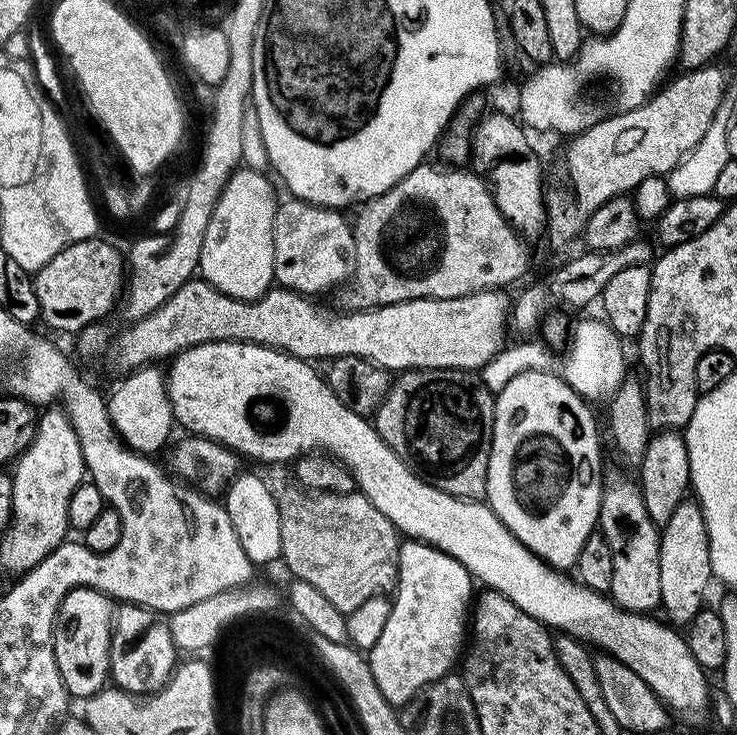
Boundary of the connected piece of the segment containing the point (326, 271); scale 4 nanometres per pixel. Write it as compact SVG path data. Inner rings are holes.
M295 198L281 199L276 206L274 218L274 280L281 288L289 288L301 296L316 298L319 292L328 292L339 286L350 276L352 259L352 224L344 221L339 211L334 208L320 208L317 204L307 204Z

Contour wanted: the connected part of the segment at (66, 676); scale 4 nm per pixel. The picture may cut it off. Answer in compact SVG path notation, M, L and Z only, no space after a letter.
M75 588L62 598L56 626L52 629L52 649L69 697L91 697L105 687L110 676L108 663L113 623L113 601L98 588Z

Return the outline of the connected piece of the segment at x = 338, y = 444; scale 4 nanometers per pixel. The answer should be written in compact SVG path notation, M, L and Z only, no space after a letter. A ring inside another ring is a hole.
M223 340L213 344L199 344L178 352L171 357L166 368L166 383L168 397L172 403L172 415L175 423L180 424L188 434L204 436L216 440L225 447L231 448L237 456L252 460L261 460L264 464L284 464L295 462L305 454L312 454L315 448L321 448L321 453L330 454L331 459L347 468L352 475L355 487L363 492L366 498L396 527L397 532L409 540L418 540L421 544L444 552L454 558L472 576L473 581L484 583L485 589L500 592L514 606L518 606L530 618L549 630L565 636L574 636L577 640L601 653L613 656L622 662L673 713L700 712L708 704L708 680L705 669L694 662L694 654L690 654L690 646L683 635L680 636L675 627L669 626L663 619L643 612L627 612L619 608L603 592L595 592L579 580L563 571L551 568L545 560L540 560L510 530L498 517L492 513L487 503L476 498L451 496L434 485L426 483L416 475L386 446L384 439L377 434L375 427L365 417L354 414L328 389L327 379L315 372L313 365L287 352L279 352L277 348L263 348L261 344L243 344L237 340Z

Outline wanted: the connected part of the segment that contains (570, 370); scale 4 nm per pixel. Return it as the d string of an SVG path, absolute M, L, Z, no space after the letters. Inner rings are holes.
M603 319L575 321L570 332L564 356L564 381L570 385L579 396L589 402L603 401L611 397L616 387L624 381L624 348L621 337L617 336Z

